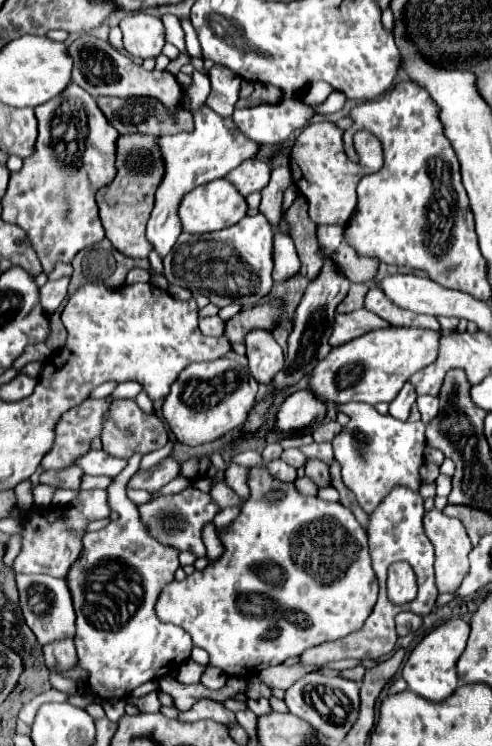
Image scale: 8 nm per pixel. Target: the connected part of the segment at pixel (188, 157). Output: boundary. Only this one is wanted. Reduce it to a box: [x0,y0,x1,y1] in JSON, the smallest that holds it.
[146,105,258,257]

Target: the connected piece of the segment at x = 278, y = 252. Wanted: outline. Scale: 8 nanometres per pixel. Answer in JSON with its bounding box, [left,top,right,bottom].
[274,231,300,281]

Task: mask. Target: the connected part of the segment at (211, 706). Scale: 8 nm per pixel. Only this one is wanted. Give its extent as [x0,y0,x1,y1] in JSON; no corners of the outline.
[178,699,236,725]

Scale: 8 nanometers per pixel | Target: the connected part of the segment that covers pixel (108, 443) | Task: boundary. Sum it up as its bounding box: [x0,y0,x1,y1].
[102,399,168,457]

